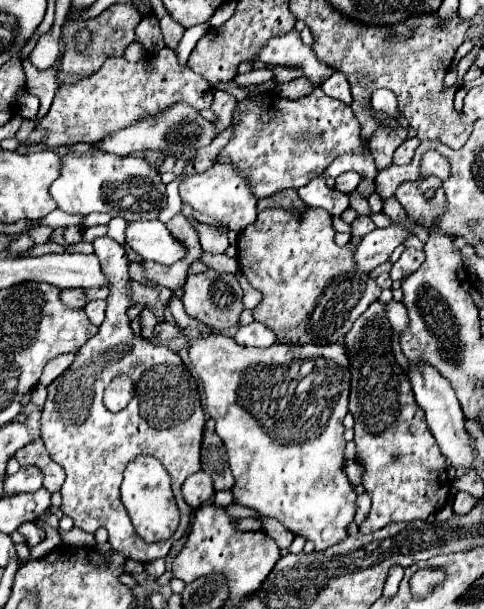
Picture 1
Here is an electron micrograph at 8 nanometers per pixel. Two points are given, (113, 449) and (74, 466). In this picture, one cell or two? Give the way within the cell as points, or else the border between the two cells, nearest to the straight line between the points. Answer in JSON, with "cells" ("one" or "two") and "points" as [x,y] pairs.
{"cells":"one","points":[[95,455]]}

